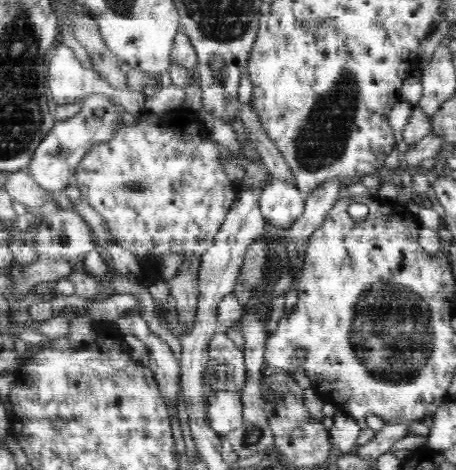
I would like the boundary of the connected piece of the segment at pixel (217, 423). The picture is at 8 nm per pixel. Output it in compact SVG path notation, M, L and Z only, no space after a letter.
M216 390L205 400L208 425L219 435L226 435L243 423L243 404L238 392Z

